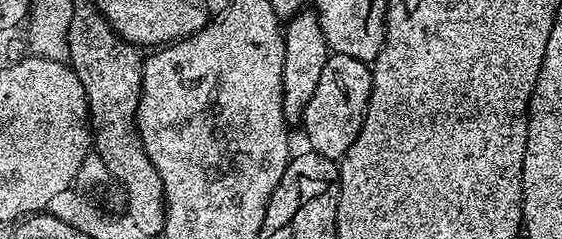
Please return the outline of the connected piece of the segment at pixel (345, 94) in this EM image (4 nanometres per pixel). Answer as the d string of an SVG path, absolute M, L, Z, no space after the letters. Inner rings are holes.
M335 52L324 62L324 70L320 74L320 82L316 91L312 94L312 102L308 102L308 110L304 110L304 118L301 127L306 128L306 140L311 149L320 153L324 158L335 162L341 161L346 151L356 142L356 138L362 129L362 123L366 117L366 107L370 101L372 90L372 68L367 61L348 58L348 54Z

